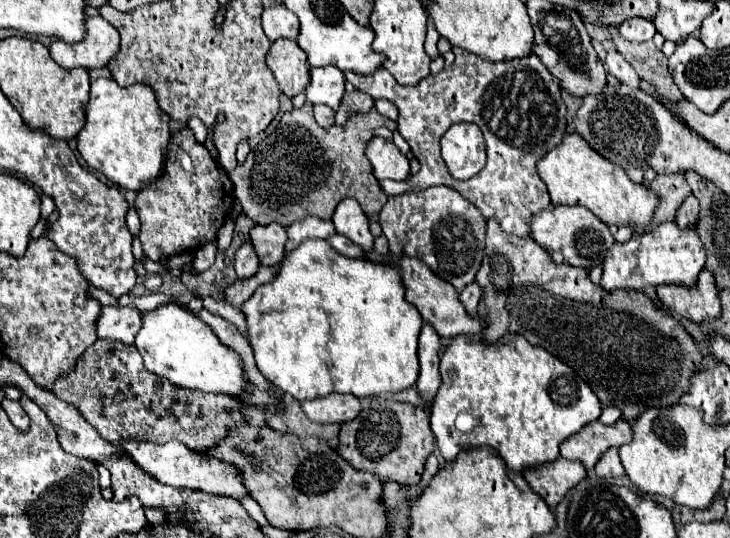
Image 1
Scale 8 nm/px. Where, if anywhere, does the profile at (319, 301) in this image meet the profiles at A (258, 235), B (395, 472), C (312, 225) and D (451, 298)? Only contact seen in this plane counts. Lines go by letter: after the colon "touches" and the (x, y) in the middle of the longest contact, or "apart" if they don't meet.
A: touches (281, 259)
B: touches (375, 395)
C: touches (304, 240)
D: touches (408, 300)

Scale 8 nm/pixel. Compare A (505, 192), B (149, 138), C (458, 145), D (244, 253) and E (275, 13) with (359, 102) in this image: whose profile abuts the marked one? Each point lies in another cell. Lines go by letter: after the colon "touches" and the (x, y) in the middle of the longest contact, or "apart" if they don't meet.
A: touches (366, 93)
B: apart
C: apart
D: apart
E: apart

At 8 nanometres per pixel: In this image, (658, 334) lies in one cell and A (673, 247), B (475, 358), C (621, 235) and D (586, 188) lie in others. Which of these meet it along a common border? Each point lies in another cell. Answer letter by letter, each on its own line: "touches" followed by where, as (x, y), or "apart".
A: touches (619, 288)
B: touches (551, 354)
C: apart
D: apart

